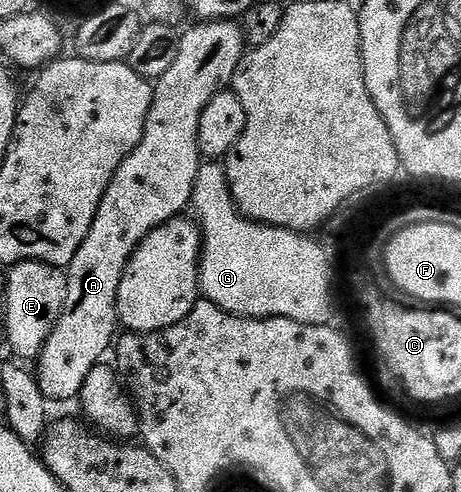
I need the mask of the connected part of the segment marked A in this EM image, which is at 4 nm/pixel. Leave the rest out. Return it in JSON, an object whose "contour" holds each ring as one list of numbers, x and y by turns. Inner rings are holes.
{"contour":[[230,20,195,22,188,32,184,31,180,35,177,59,155,84,153,106,149,106,149,118,145,122,145,134,141,142,137,142,133,154,129,154,129,158,125,158,125,162,117,166,117,174,113,174,113,182,109,182,109,190,105,190,101,206,97,206,97,218,93,218,89,235,85,237,85,242,81,242,81,250,77,250,73,262,66,269,65,306,37,361,41,394,45,394,48,401,74,401,85,386,85,378,89,378,89,370,99,365,106,357,103,356,106,352,108,355,112,351,117,340,115,328,120,327,117,294,121,290,121,278,131,261,131,255,149,233,157,230,157,226,182,217,188,211,201,163,197,146,197,122,201,122,201,110,205,110,211,99,230,85,244,55,243,29]]}

